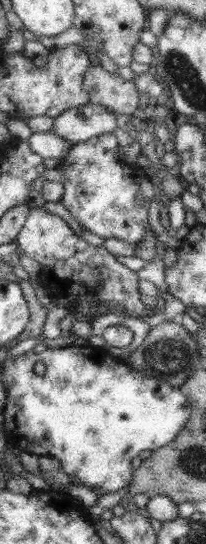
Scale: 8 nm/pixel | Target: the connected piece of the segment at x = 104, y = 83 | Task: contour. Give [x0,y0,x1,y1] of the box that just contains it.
[84,65,139,116]

